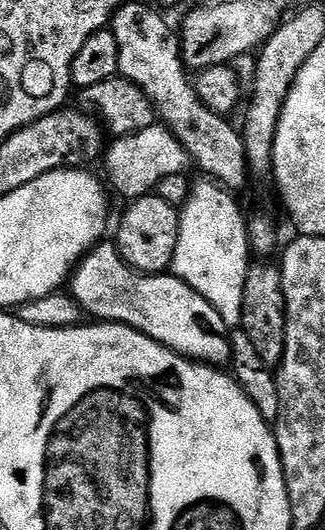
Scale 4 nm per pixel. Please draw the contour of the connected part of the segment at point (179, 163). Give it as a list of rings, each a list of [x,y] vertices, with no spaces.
[[[156,123],[144,131],[118,137],[108,146],[103,157],[103,164],[109,173],[114,189],[127,201],[148,196],[158,188],[161,179],[168,175],[184,172],[189,165],[189,158],[183,145],[171,133],[167,126]]]

